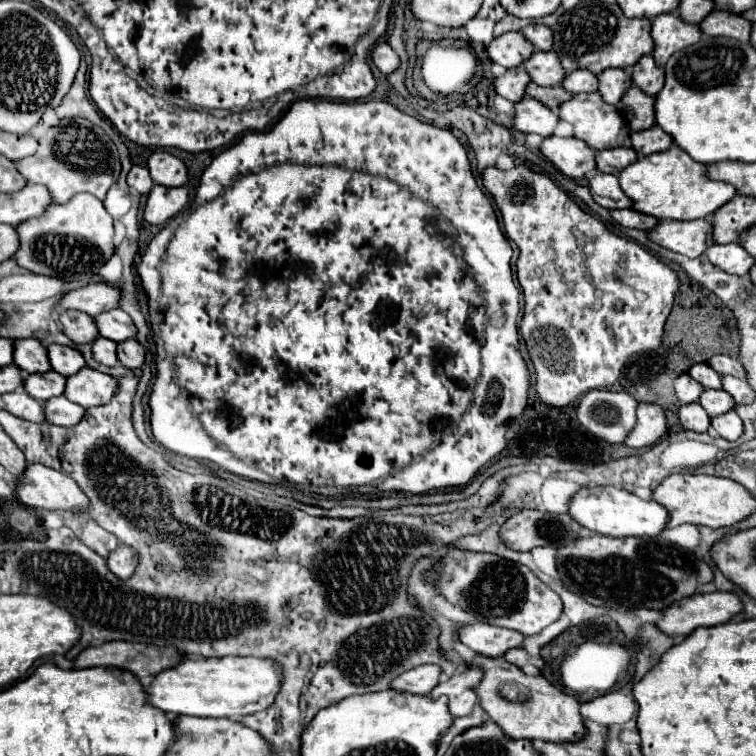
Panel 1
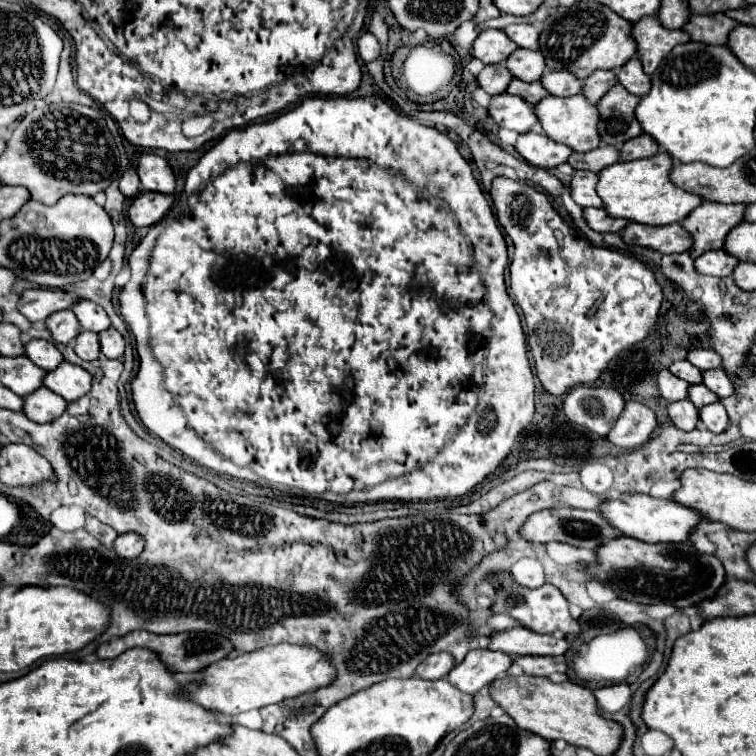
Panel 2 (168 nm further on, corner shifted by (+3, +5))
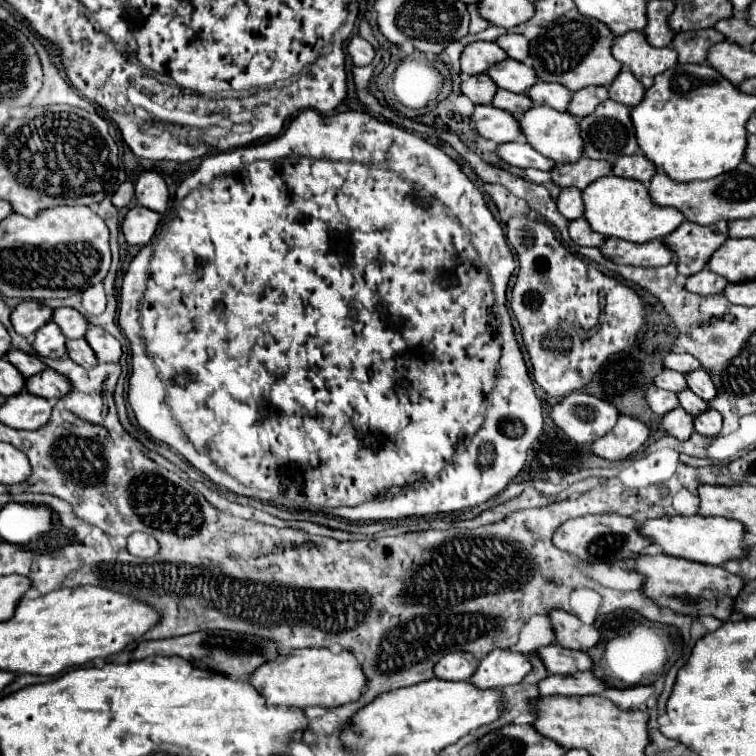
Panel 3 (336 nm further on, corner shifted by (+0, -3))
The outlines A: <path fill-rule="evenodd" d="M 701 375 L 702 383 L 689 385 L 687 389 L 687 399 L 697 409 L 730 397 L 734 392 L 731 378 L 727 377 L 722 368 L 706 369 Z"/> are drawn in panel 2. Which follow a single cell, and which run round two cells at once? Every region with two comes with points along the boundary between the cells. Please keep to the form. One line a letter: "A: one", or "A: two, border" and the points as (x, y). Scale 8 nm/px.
A: two, border (702, 381), (711, 391), (719, 400)

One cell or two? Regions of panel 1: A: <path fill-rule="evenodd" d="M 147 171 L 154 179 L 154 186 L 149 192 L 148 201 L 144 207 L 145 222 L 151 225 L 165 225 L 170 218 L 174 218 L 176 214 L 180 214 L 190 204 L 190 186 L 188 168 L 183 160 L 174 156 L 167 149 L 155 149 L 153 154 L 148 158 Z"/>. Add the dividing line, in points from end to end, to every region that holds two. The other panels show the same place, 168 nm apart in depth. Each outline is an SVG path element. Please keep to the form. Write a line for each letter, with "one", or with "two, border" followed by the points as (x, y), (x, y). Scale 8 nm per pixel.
A: two, border (155, 183), (163, 186), (187, 184)

